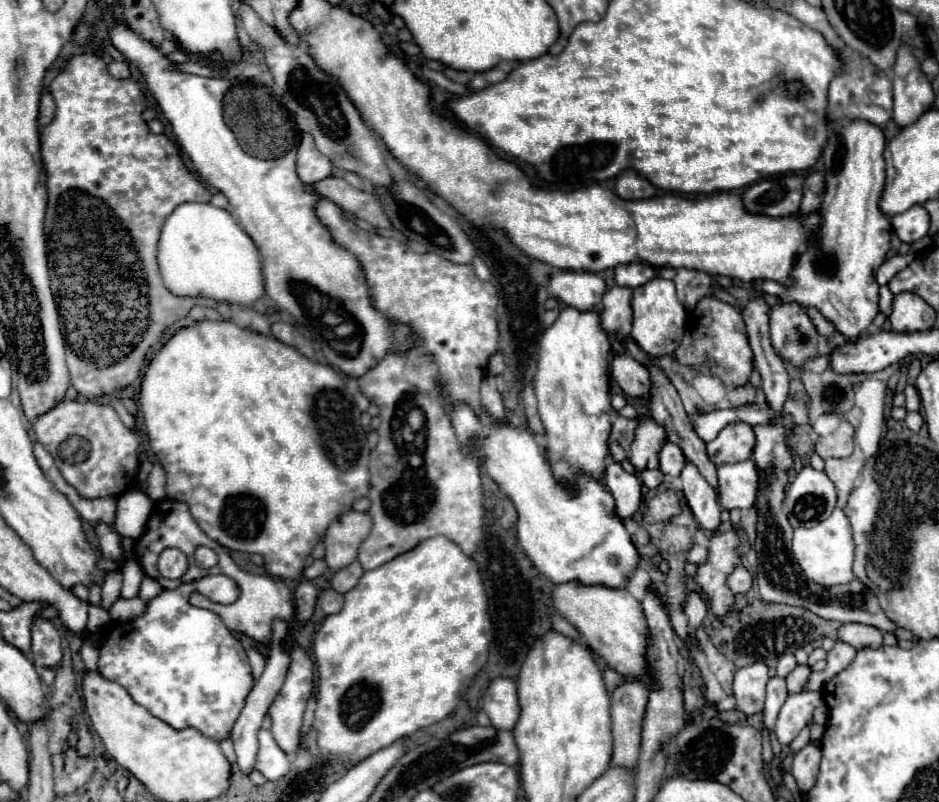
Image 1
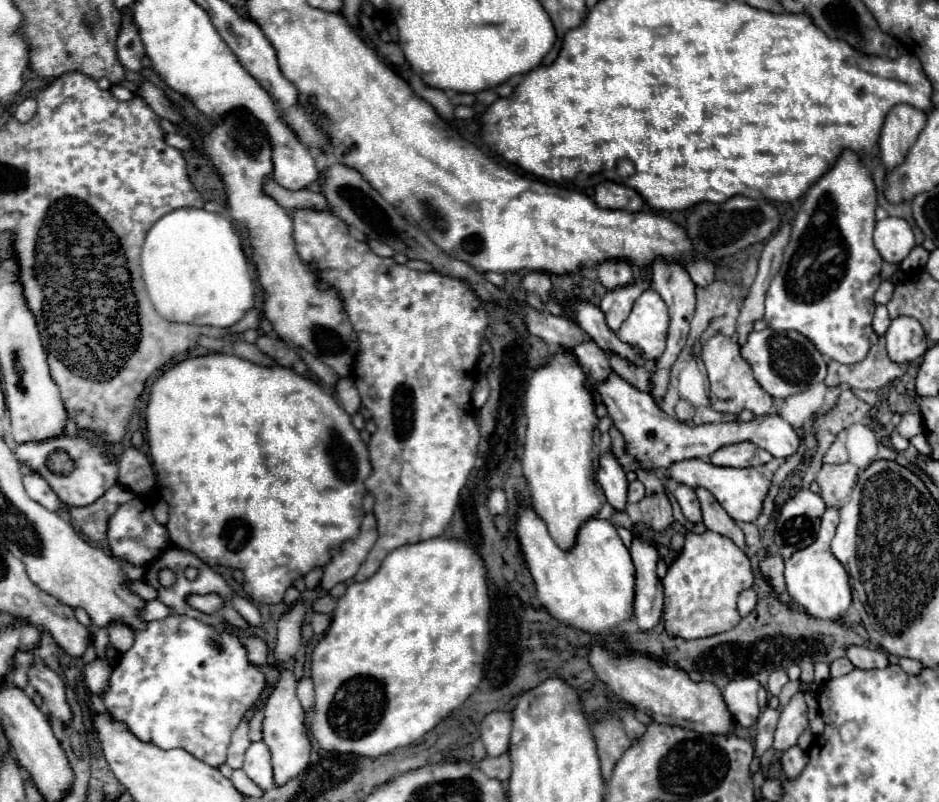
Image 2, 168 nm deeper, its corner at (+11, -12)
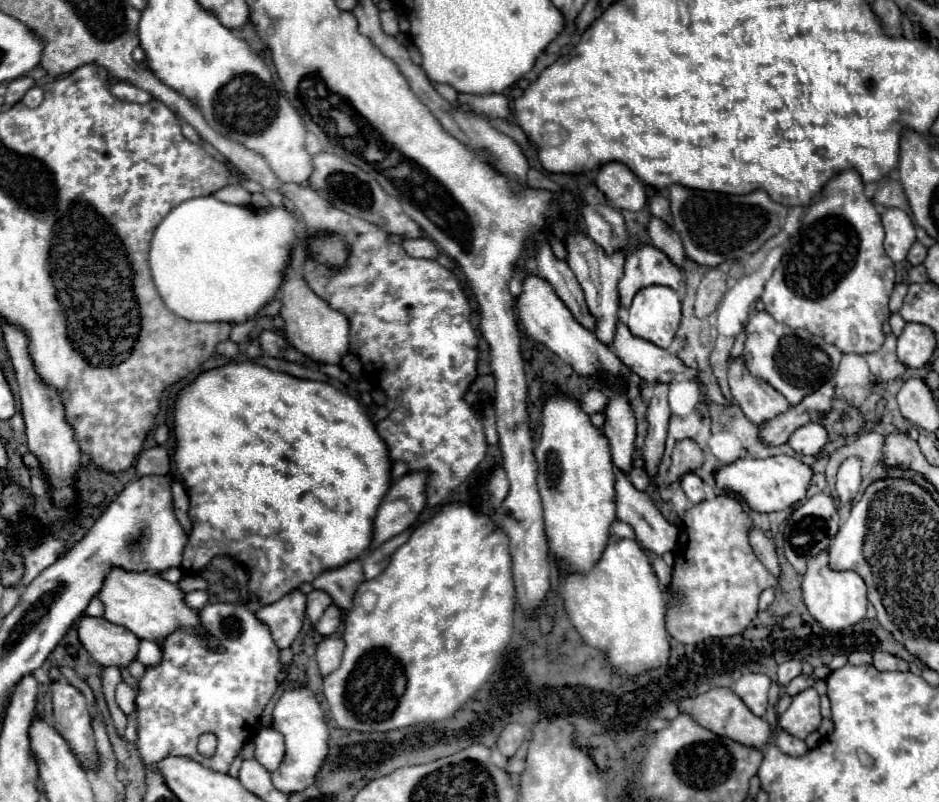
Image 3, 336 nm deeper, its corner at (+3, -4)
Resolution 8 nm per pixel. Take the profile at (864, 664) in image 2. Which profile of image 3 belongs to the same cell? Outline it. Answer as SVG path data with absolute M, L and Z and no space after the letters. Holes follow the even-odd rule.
M873 652L873 666L877 670L907 670L907 662L889 654L889 652Z

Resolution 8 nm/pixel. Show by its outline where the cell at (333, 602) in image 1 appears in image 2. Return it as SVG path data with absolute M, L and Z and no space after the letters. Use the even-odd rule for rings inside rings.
M313 614L311 616L311 626L313 626L313 632L319 636L323 634L331 624L331 616L329 614Z

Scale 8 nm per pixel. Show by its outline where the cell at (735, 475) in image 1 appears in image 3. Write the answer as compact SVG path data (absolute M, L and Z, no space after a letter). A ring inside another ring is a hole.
M773 456L773 458L739 458L727 466L713 470L713 478L717 488L729 490L739 494L747 506L755 512L775 512L785 510L805 498L809 480L811 480L811 466L791 458L791 456Z

